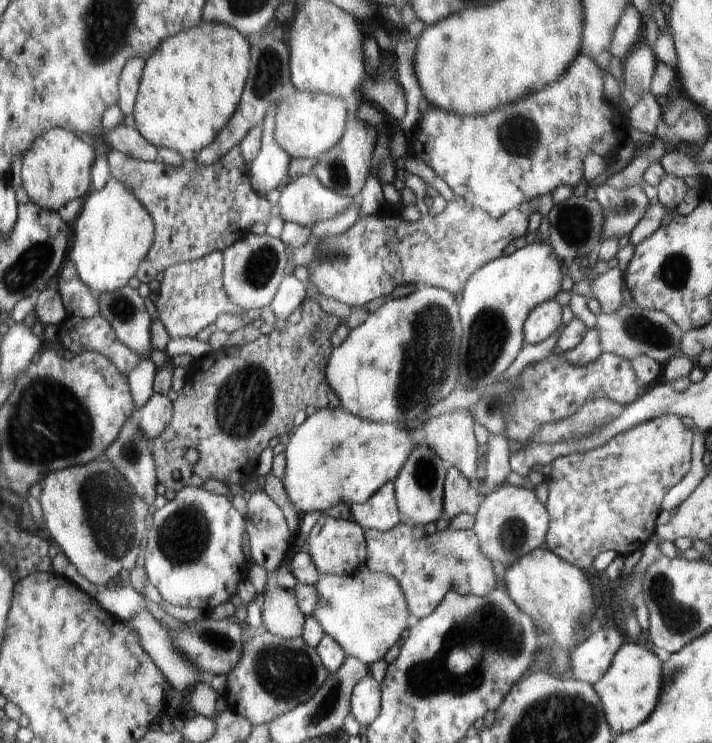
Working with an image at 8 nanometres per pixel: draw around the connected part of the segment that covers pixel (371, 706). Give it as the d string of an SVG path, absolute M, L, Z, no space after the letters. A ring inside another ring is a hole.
M368 674L352 690L350 713L361 726L369 726L381 710L381 686Z

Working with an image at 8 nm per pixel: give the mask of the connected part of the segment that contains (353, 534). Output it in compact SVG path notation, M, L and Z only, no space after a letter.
M322 513L308 534L309 556L319 573L328 575L353 575L365 567L366 540L364 530L352 520L334 519Z

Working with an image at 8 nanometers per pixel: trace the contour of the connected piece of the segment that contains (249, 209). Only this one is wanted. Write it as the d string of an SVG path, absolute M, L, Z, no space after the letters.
M232 146L212 165L199 165L194 155L185 156L178 167L170 166L160 159L142 161L119 151L112 151L107 156L111 177L120 182L137 202L148 212L155 227L152 247L140 262L136 278L142 284L149 284L159 272L177 263L193 262L206 257L212 252L223 252L234 242L245 237L254 223L267 223L272 216L269 212L273 206L266 196L256 195L251 188L248 165L241 156L239 146Z

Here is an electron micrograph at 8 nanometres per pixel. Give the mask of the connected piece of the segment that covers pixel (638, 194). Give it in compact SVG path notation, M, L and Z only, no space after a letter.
M610 184L595 188L597 202L604 210L603 238L628 235L646 213L650 200L642 190L642 184L625 190L615 190Z

